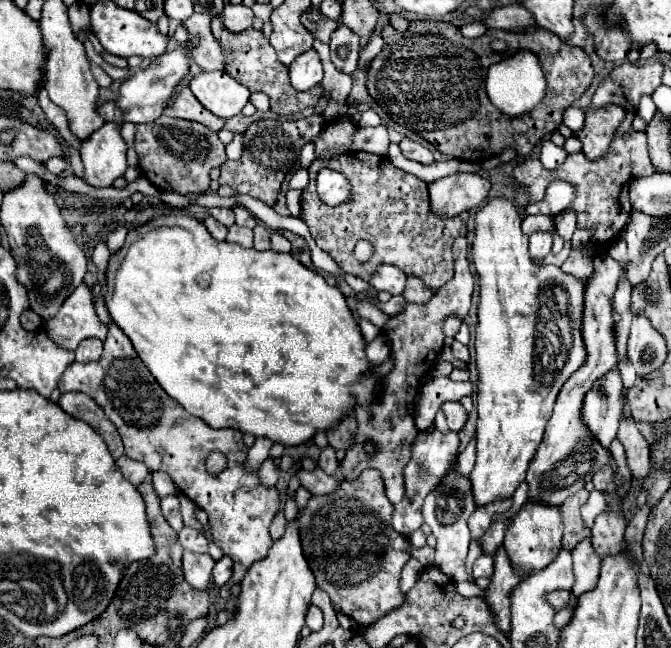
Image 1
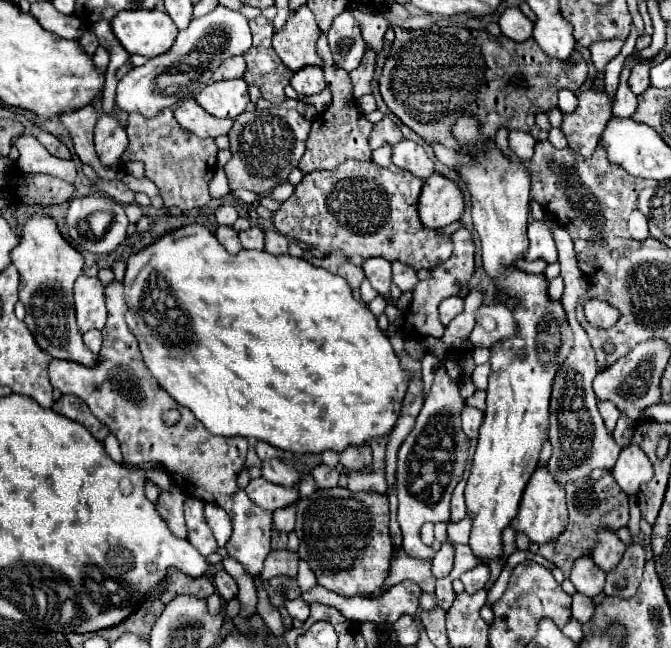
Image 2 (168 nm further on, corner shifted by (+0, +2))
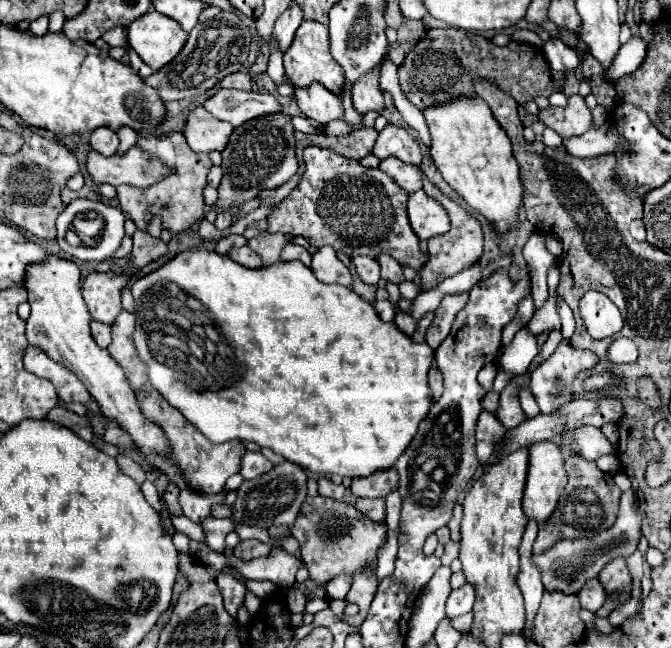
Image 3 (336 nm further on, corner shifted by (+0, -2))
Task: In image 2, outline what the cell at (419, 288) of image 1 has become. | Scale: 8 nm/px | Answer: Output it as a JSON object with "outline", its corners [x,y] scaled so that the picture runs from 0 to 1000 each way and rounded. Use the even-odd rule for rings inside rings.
{"outline":[[[587,404],[584,407],[584,435],[599,448],[599,451],[611,451],[620,444],[620,438],[626,435],[620,426],[620,417],[614,417],[614,410],[602,410],[599,404]]]}

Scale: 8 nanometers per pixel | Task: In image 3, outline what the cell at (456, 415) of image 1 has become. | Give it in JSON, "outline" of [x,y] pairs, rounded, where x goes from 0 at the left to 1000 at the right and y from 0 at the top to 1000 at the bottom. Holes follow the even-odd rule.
{"outline":[[[721,633],[712,645],[712,660],[709,660],[709,701],[718,716],[736,698],[739,682],[748,682],[751,670],[754,670],[754,660],[745,654],[739,639],[730,639]]]}

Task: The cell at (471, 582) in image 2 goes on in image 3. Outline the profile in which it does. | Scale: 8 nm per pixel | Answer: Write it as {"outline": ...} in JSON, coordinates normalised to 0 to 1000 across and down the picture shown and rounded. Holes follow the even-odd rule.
{"outline":[[[692,901],[683,910],[674,910],[668,926],[665,926],[665,951],[680,954],[686,948],[694,948],[703,941],[709,923],[709,910],[703,910],[700,901]]]}

